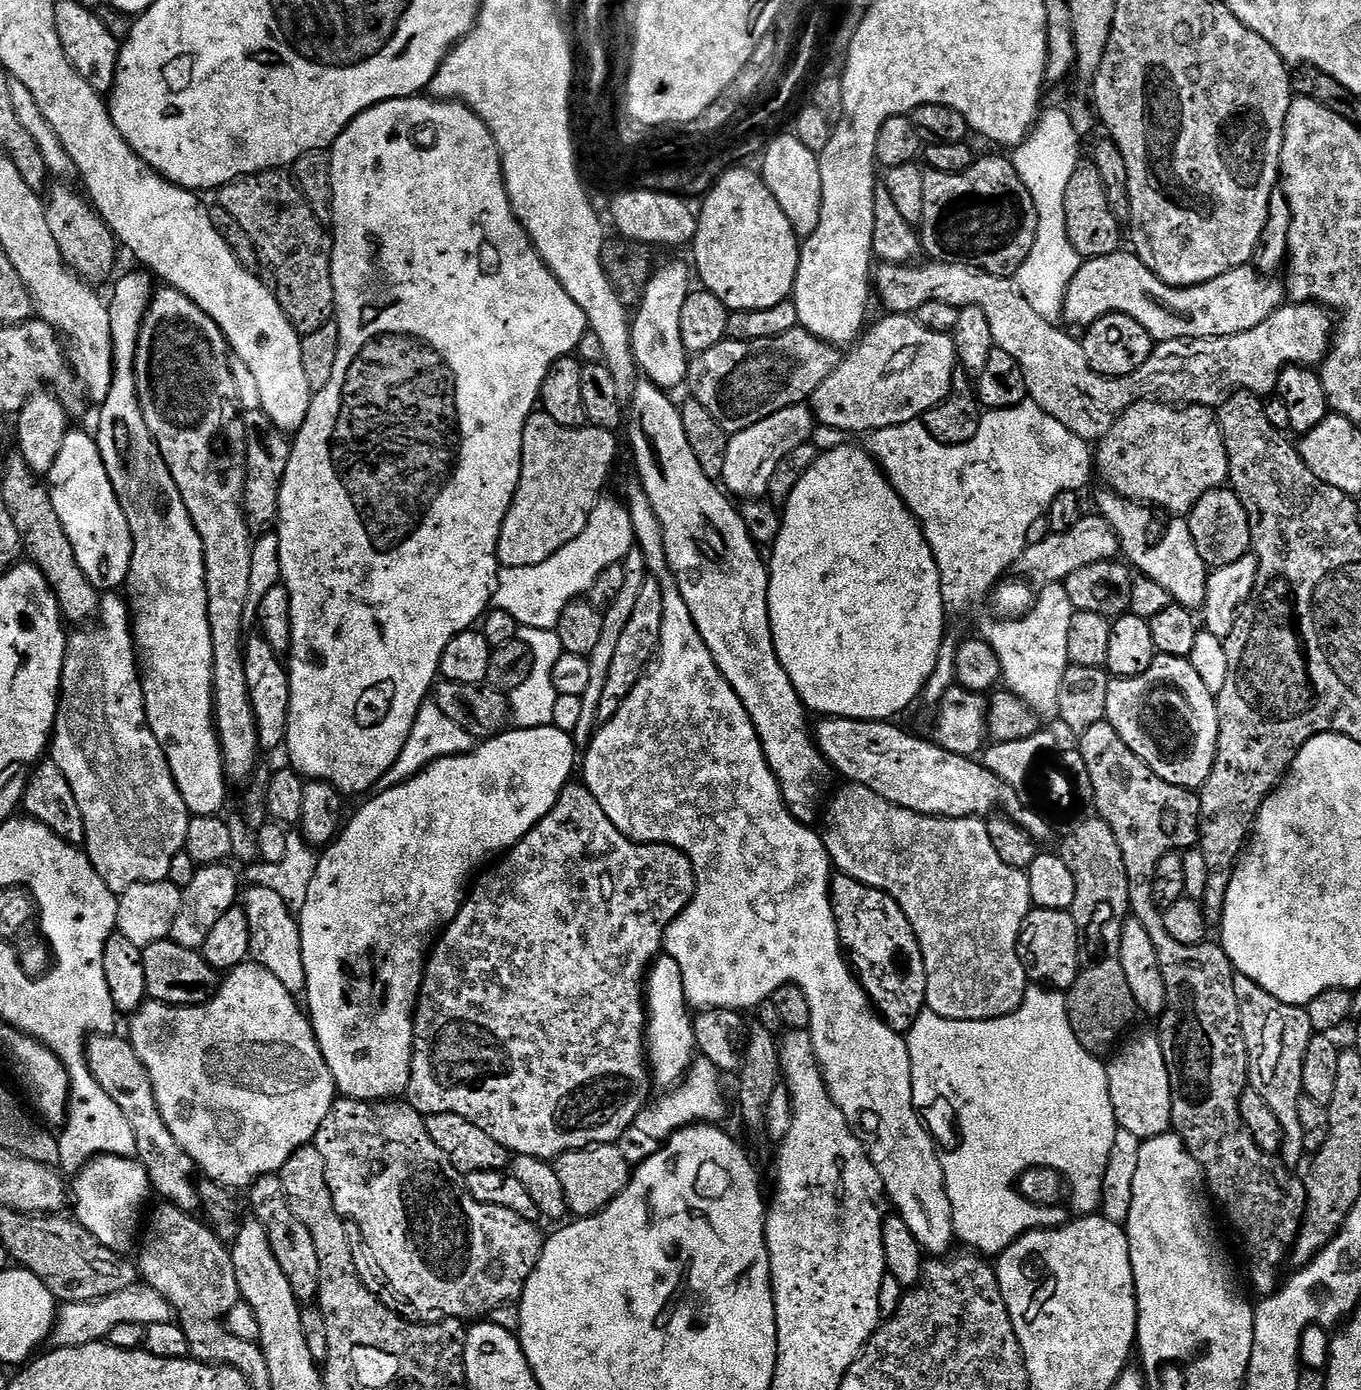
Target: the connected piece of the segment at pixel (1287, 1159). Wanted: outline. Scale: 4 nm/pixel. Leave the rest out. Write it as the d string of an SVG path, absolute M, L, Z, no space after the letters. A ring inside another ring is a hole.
M1239 974L1234 978L1234 994L1238 994L1242 1034L1248 1047L1248 1083L1258 1090L1258 1094L1262 1094L1262 1098L1266 1098L1266 1106L1274 1110L1278 1126L1282 1126L1284 1144L1280 1147L1279 1155L1285 1164L1296 1166L1306 1156L1304 1132L1298 1122L1298 1100L1304 1091L1302 1057L1314 1035L1310 1014L1307 1007L1282 1002L1262 990L1258 982Z

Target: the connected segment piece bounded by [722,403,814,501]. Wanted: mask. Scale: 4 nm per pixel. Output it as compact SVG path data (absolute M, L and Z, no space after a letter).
M803 403L778 410L778 414L770 414L770 418L762 418L762 422L754 422L754 426L746 430L731 433L726 450L723 487L733 497L744 496L745 501L767 497L770 477L774 475L778 462L782 462L782 458L790 454L794 446L809 443L813 427L814 413L807 403Z

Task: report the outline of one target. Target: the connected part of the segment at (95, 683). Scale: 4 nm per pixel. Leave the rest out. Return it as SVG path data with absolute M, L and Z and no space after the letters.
M108 594L101 599L98 622L91 626L81 627L76 630L78 632L73 631L68 637L68 649L64 659L62 682L60 683L60 705L56 711L56 725L52 728L52 739L50 741L50 758L62 770L62 774L66 774L66 782L70 782L70 790L74 790L74 798L78 798L78 810L82 810L82 822L86 826L83 847L87 851L94 870L98 870L102 882L106 882L106 886L110 886L112 892L119 894L135 884L168 880L170 862L174 862L178 853L184 851L186 830L188 829L187 823L184 823L184 821L189 819L190 813L178 786L174 782L166 754L162 750L158 738L154 738L154 730L150 730L148 725L146 702L144 701L144 683L140 680L136 641L132 634L132 614L127 599L123 595L116 595L120 594Z

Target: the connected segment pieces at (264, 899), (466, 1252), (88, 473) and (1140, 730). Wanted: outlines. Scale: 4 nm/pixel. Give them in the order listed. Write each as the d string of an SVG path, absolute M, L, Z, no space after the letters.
M249 887L243 893L242 907L248 913L248 921L252 923L250 934L250 956L257 964L263 964L286 990L293 994L305 991L304 979L306 978L306 966L302 962L302 934L300 933L300 921L288 908L281 895L273 890L263 887Z
M340 1098L333 1104L330 1114L326 1116L322 1126L319 1127L313 1145L322 1154L323 1161L326 1162L326 1182L330 1186L330 1194L334 1198L336 1213L347 1218L353 1225L356 1223L360 1227L360 1232L364 1235L364 1240L368 1243L368 1248L372 1251L377 1266L380 1267L393 1290L402 1299L409 1300L418 1311L440 1312L436 1314L444 1318L476 1322L487 1317L484 1316L487 1312L498 1311L503 1304L515 1305L524 1292L524 1287L534 1270L534 1266L538 1266L538 1258L544 1249L546 1236L545 1233L540 1233L539 1227L541 1225L514 1214L514 1210L506 1210L502 1206L490 1206L475 1200L468 1192L467 1175L458 1171L446 1157L446 1154L442 1154L442 1150L430 1138L423 1113L414 1110L412 1105L407 1102L396 1103L400 1102L373 1102L371 1100Z
M69 430L66 442L62 442L62 451L58 454L58 462L54 462L51 475L56 476L56 488L51 489L52 501L58 510L58 518L66 530L66 538L70 538L70 546L74 546L74 554L90 582L101 590L116 590L125 583L130 570L130 562L134 554L134 542L130 532L130 522L118 502L118 494L114 494L114 486L110 482L110 474L106 474L106 466L102 462L102 454L98 450L95 439L84 432Z
M1157 655L1150 670L1146 670L1146 674L1109 679L1106 690L1106 719L1110 726L1114 726L1114 730L1118 730L1118 738L1122 738L1122 742L1126 742L1126 746L1130 746L1130 750L1134 750L1134 754L1138 754L1138 758L1142 758L1142 762L1146 762L1146 766L1150 766L1150 770L1154 770L1154 774L1158 774L1158 778L1189 790L1203 788L1206 778L1210 778L1210 770L1214 766L1218 746L1218 710L1216 709L1216 698L1210 694L1210 690L1206 690L1202 677L1198 675L1198 670L1194 670L1191 659L1182 656Z

